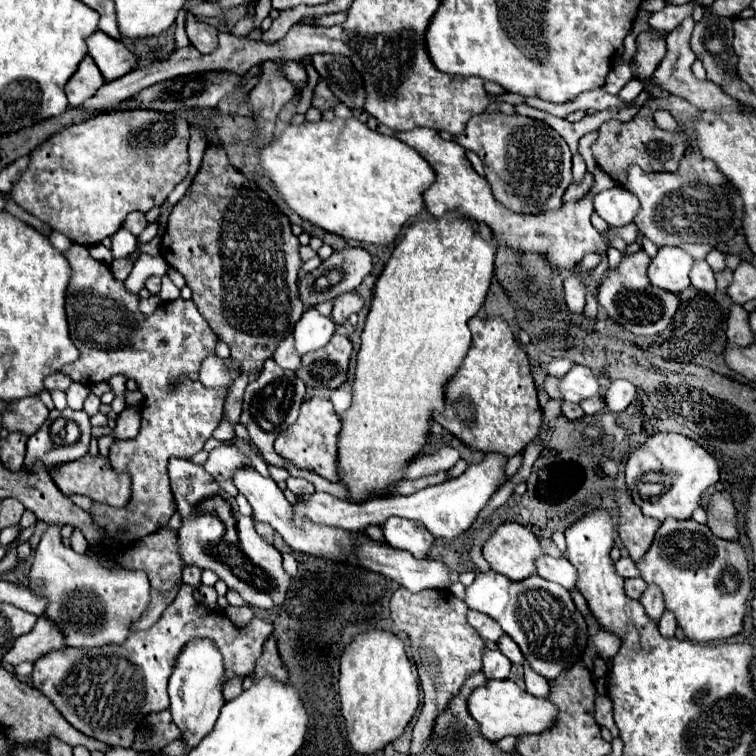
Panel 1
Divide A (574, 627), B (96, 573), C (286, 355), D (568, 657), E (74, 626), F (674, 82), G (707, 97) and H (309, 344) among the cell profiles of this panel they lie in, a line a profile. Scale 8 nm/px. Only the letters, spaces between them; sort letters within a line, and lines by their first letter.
A D
B E
C
F G
H

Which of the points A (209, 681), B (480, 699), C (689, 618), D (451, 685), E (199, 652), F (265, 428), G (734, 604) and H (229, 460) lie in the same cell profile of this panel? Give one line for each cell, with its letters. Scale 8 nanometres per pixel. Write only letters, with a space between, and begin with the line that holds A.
A E
B
C G
D
F
H

